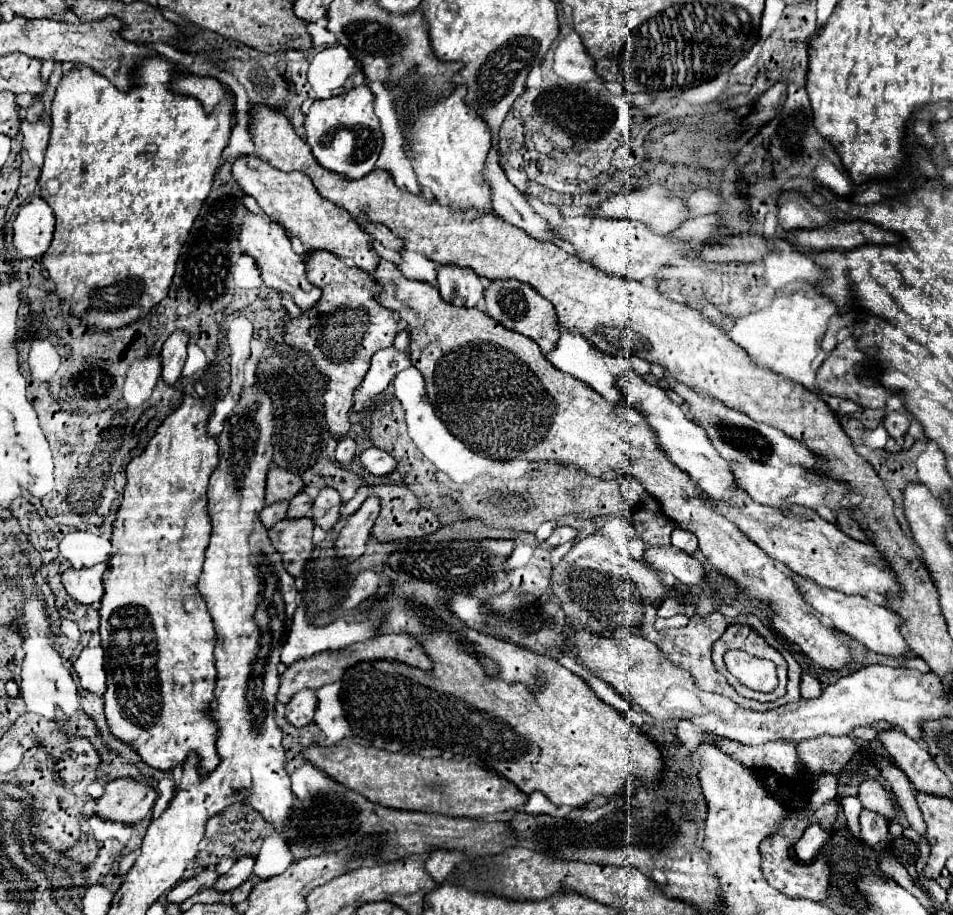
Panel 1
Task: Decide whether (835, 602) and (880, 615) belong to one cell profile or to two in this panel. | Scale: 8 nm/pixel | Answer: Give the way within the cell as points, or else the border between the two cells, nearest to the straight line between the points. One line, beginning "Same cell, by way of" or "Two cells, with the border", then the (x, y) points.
Same cell, by way of (856, 616)

